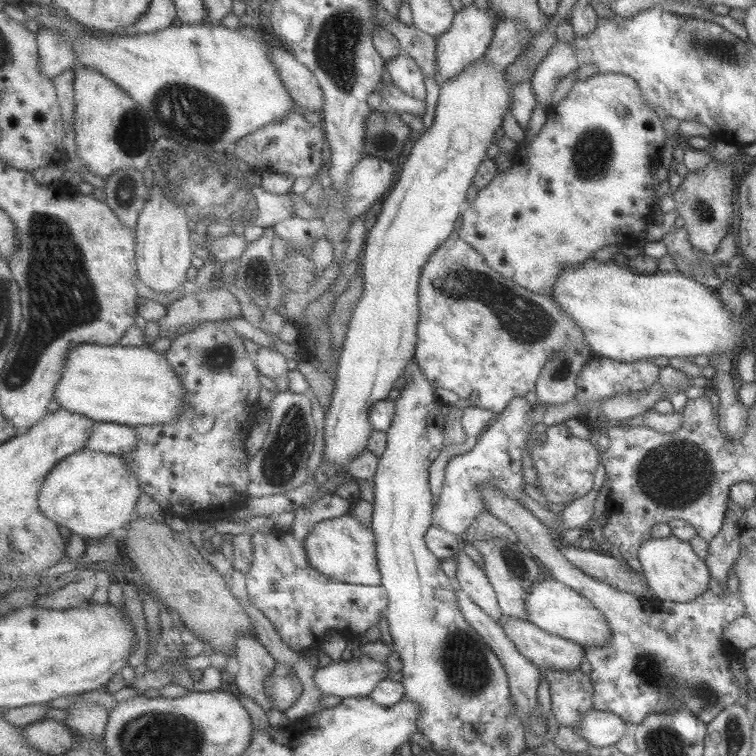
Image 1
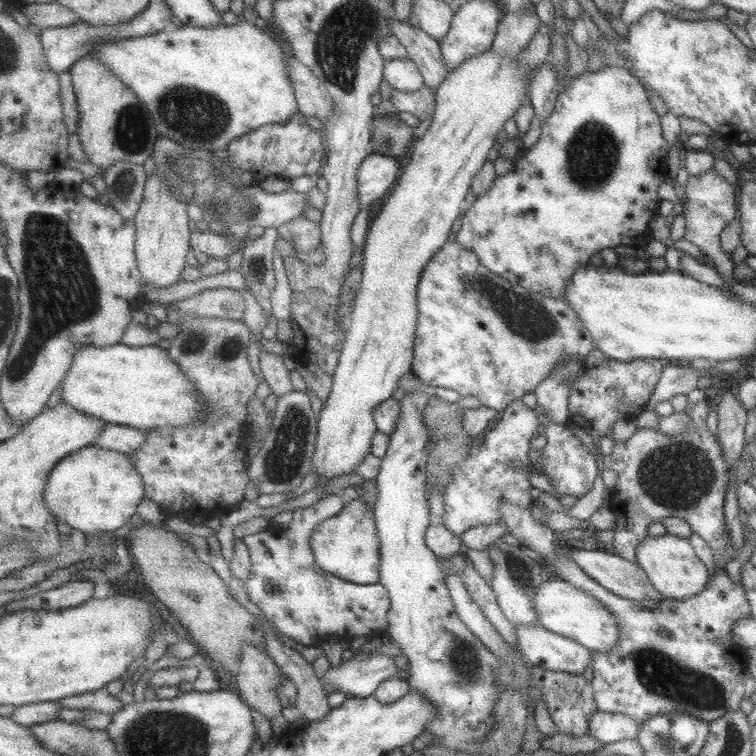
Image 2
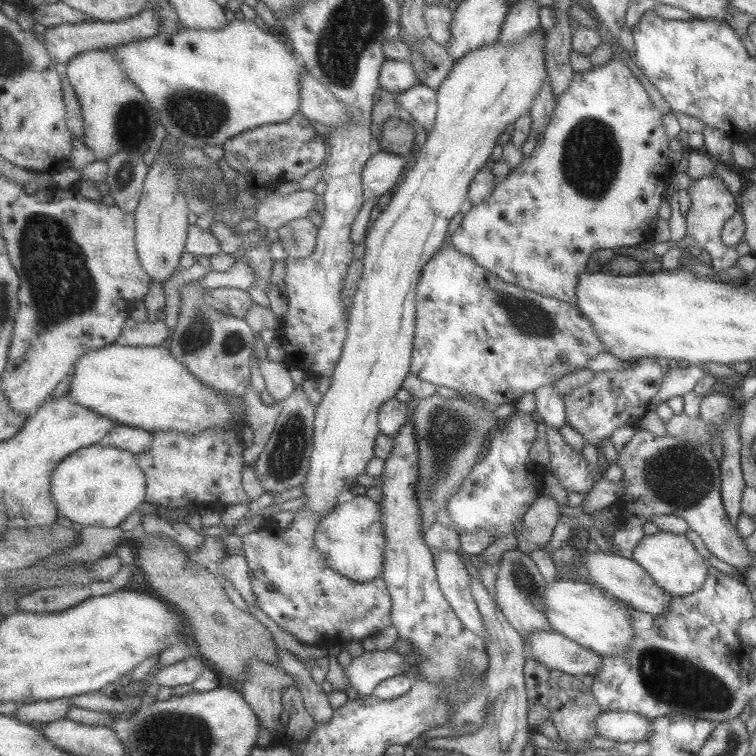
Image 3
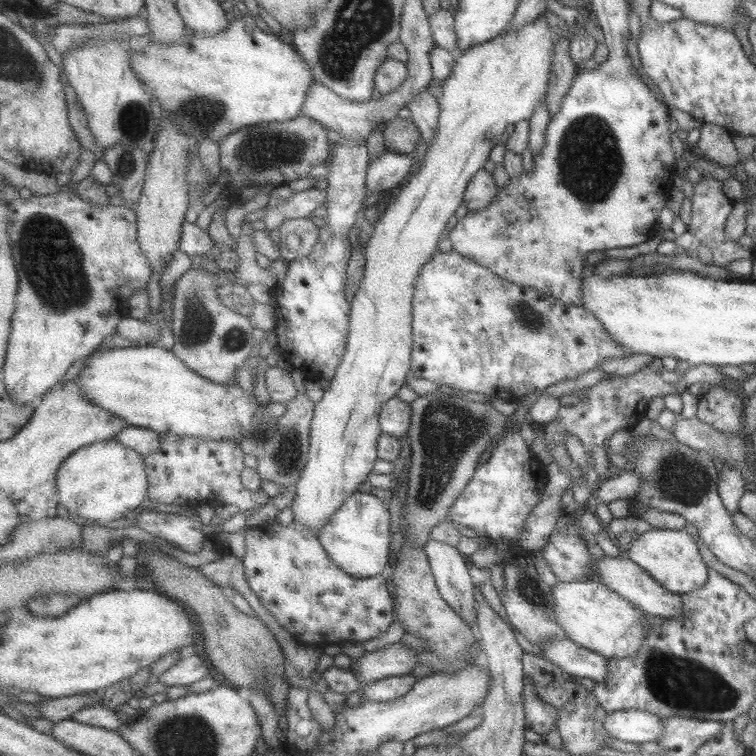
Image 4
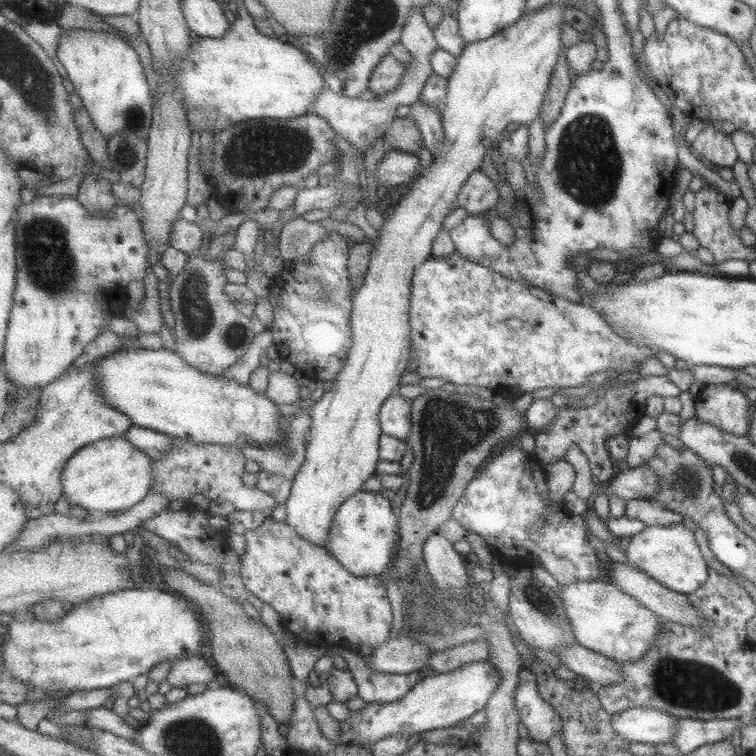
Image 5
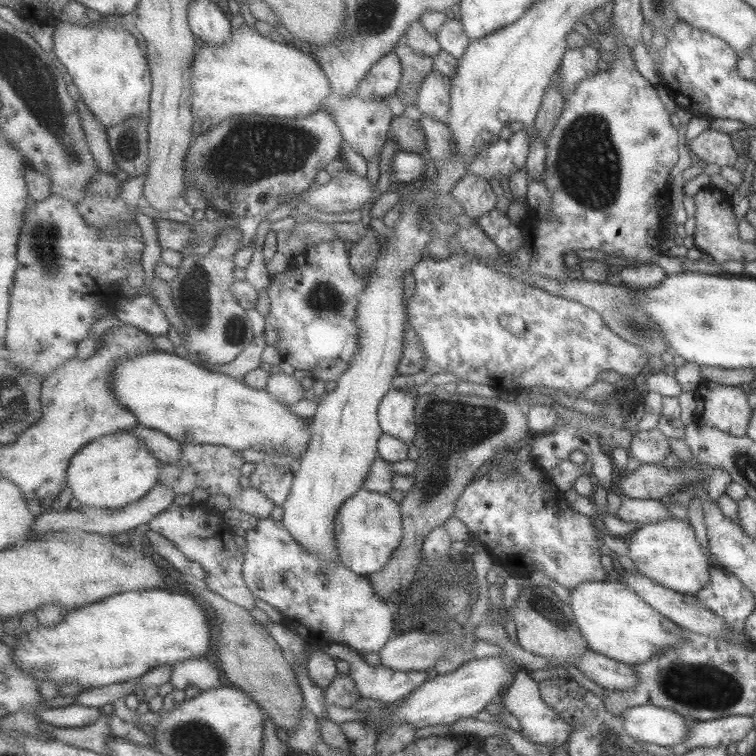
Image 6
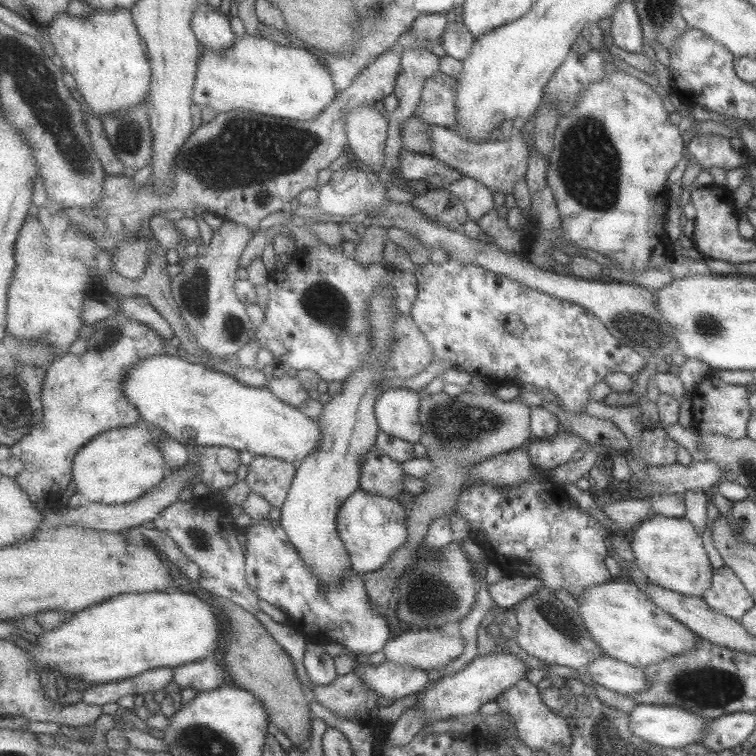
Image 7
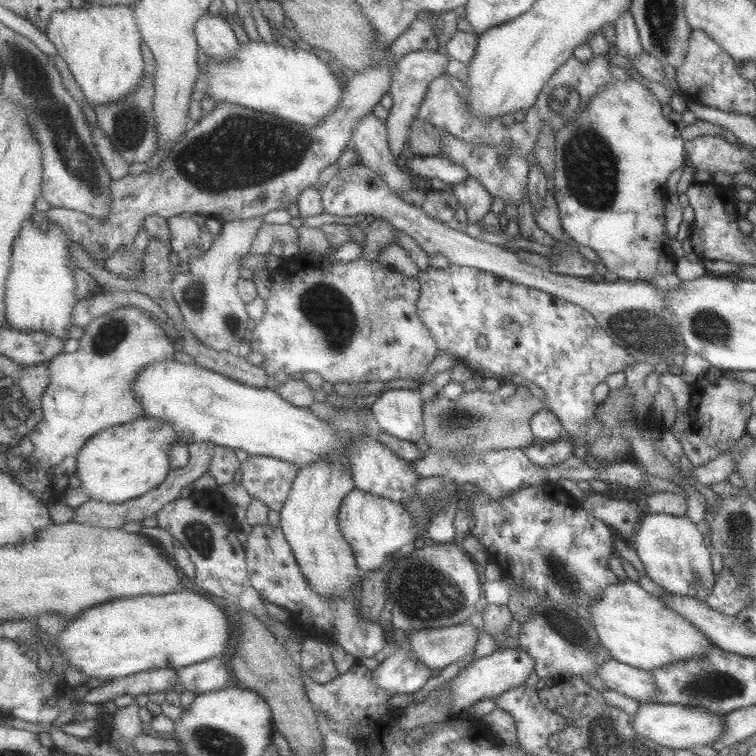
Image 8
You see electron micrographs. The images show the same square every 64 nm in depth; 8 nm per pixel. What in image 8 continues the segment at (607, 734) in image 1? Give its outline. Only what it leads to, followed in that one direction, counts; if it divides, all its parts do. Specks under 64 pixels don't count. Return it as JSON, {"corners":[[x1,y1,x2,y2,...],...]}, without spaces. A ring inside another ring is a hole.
{"corners":[[641,703,632,718,632,729,659,746,671,750,689,750,711,747,723,733,723,720,719,714,709,714,703,708,679,704]]}

